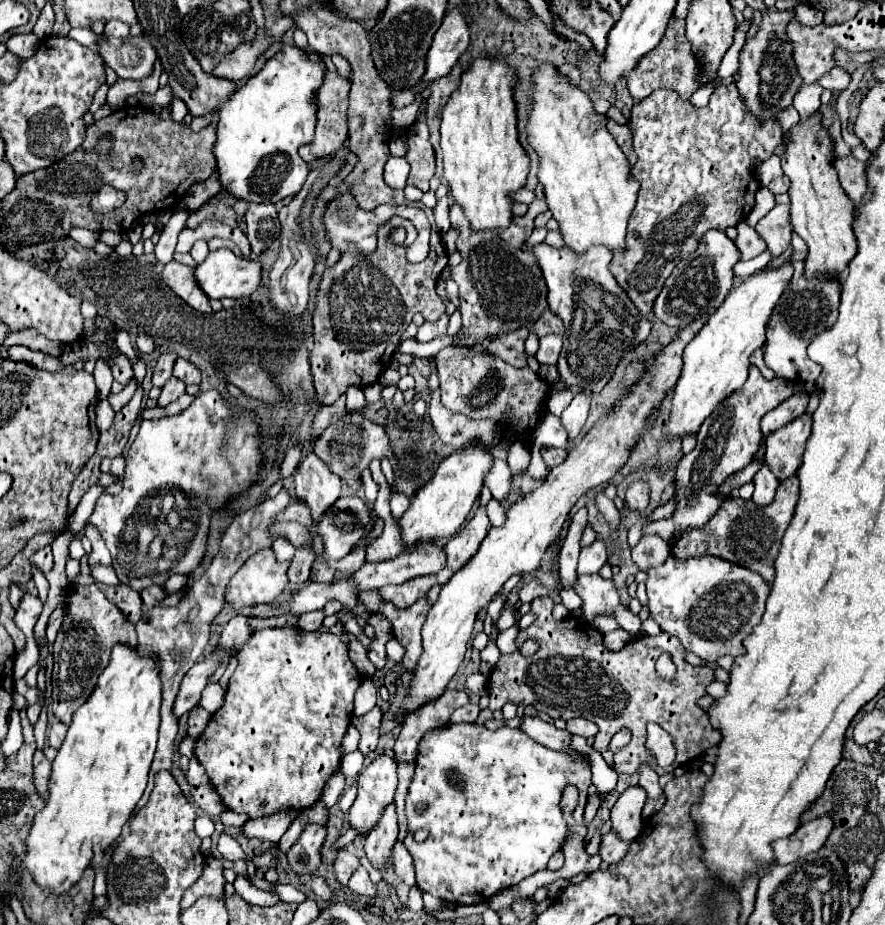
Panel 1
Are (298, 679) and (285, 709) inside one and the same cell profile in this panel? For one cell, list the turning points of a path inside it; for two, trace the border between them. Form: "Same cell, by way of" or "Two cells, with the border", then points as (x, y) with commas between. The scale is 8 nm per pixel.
Same cell, by way of (292, 695)

